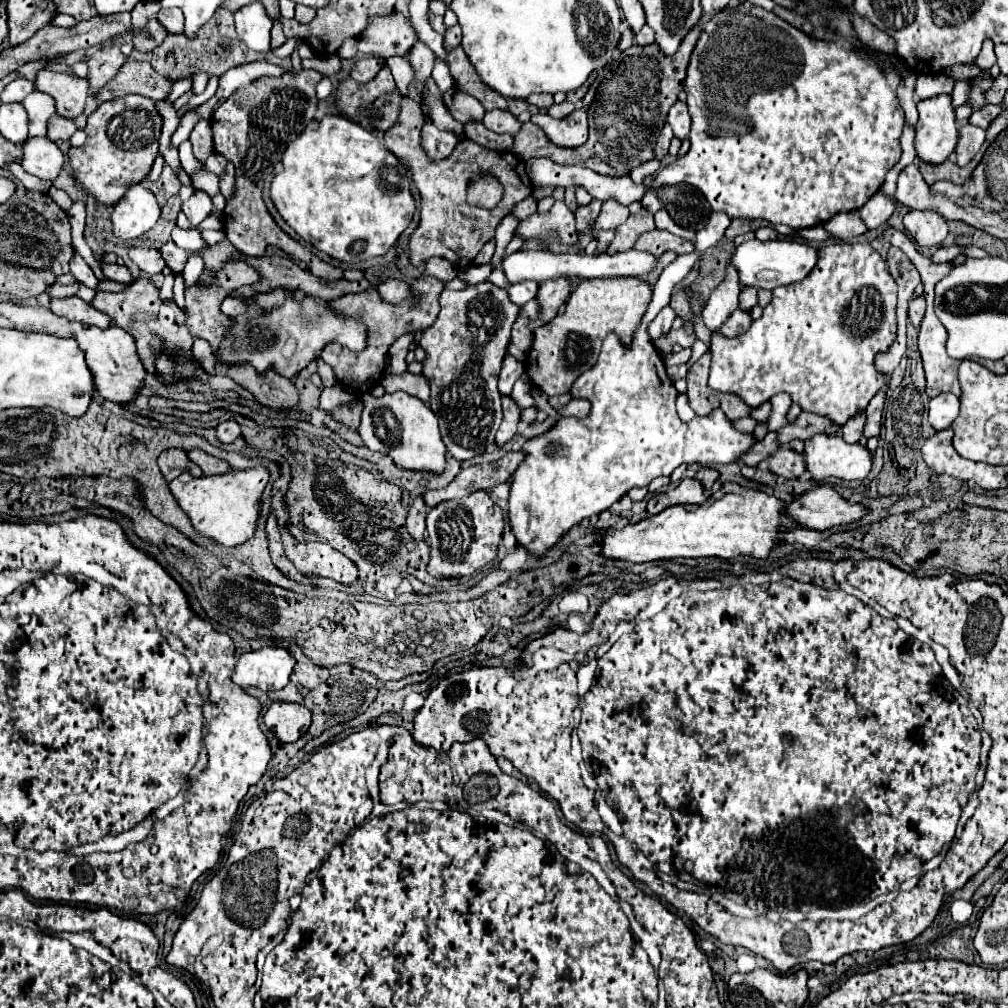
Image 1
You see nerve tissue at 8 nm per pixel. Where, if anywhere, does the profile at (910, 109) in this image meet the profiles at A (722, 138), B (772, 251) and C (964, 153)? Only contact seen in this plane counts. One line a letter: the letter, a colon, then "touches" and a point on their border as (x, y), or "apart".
A: touches (902, 109)
B: apart
C: apart

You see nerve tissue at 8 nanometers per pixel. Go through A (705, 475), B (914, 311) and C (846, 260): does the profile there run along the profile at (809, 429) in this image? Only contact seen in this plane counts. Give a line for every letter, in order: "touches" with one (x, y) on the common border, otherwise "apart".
A: apart
B: apart
C: touches (823, 416)

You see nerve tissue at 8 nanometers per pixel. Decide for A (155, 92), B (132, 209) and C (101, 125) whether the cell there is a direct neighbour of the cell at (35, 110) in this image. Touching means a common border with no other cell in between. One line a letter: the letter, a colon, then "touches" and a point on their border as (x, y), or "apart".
A: apart
B: apart
C: apart

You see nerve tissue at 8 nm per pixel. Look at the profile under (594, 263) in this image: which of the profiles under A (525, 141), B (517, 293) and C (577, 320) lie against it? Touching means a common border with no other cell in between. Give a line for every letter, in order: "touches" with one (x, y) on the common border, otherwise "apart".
A: apart
B: touches (525, 280)
C: touches (613, 277)

